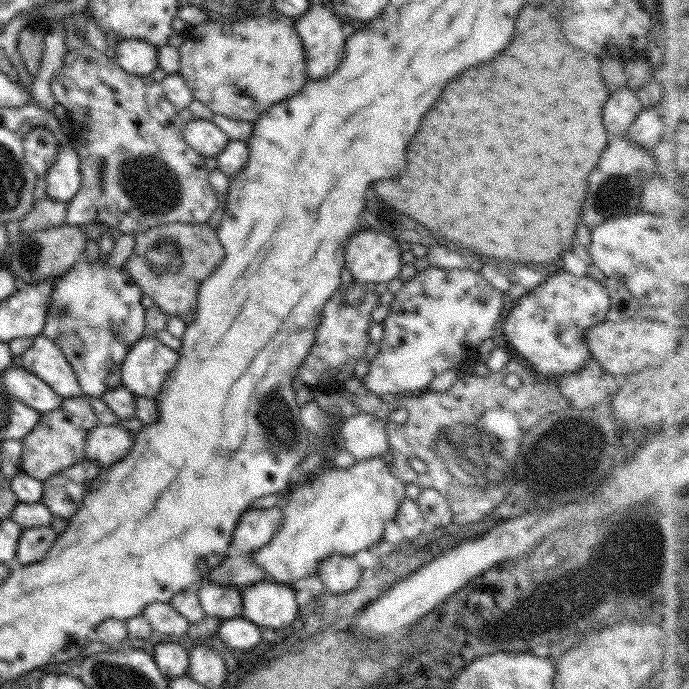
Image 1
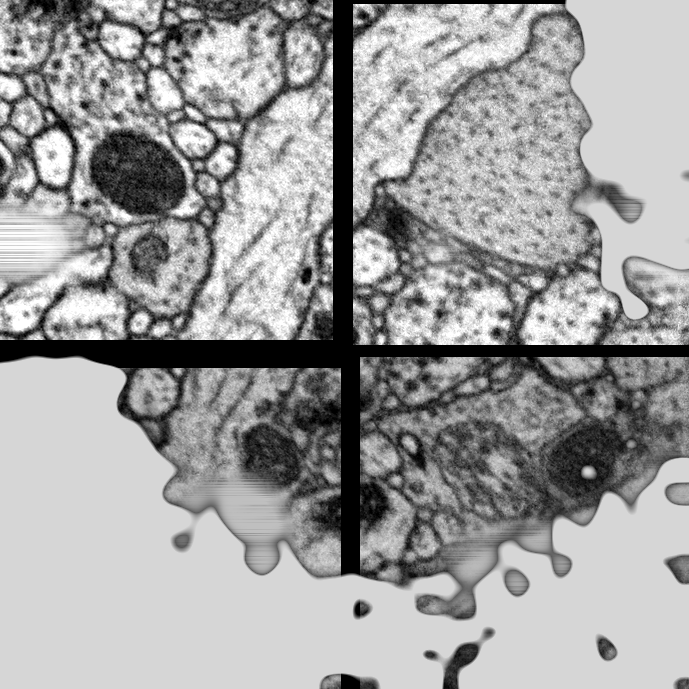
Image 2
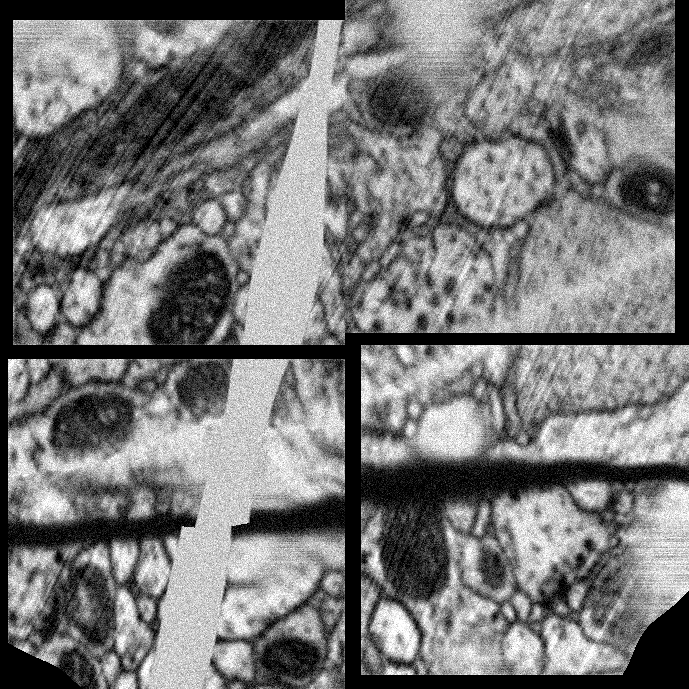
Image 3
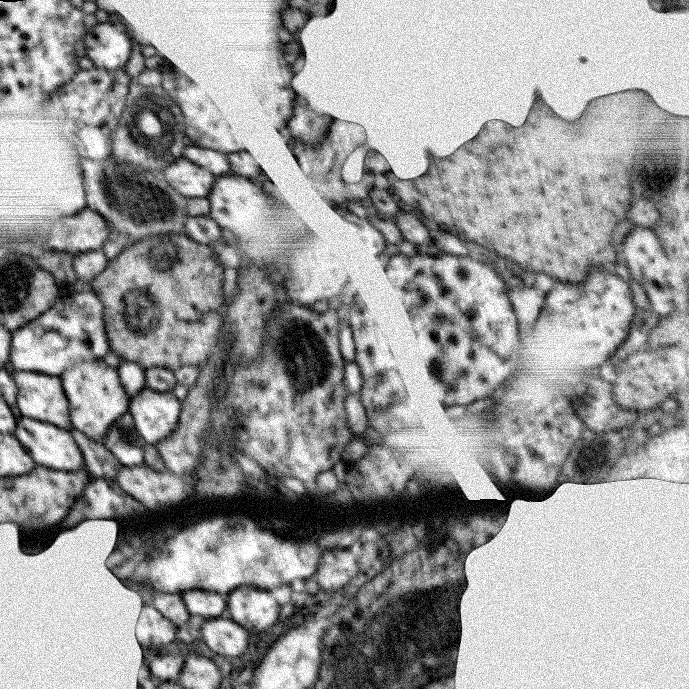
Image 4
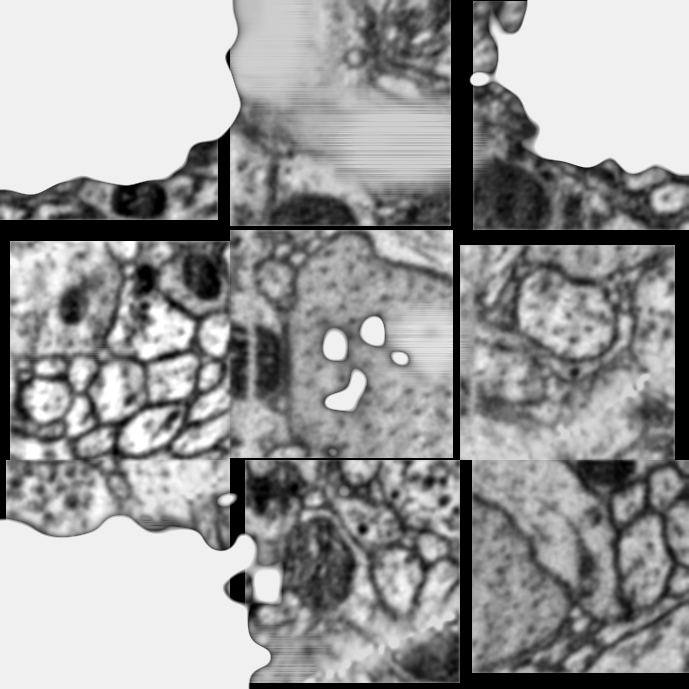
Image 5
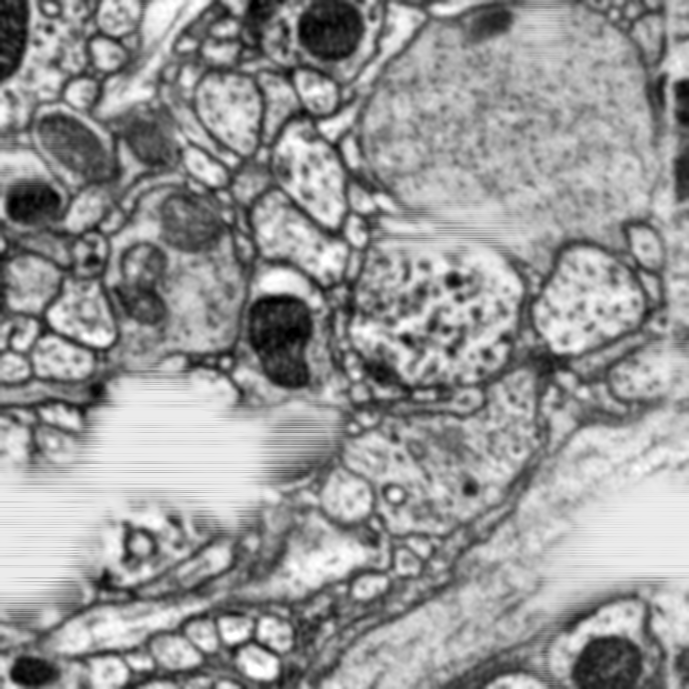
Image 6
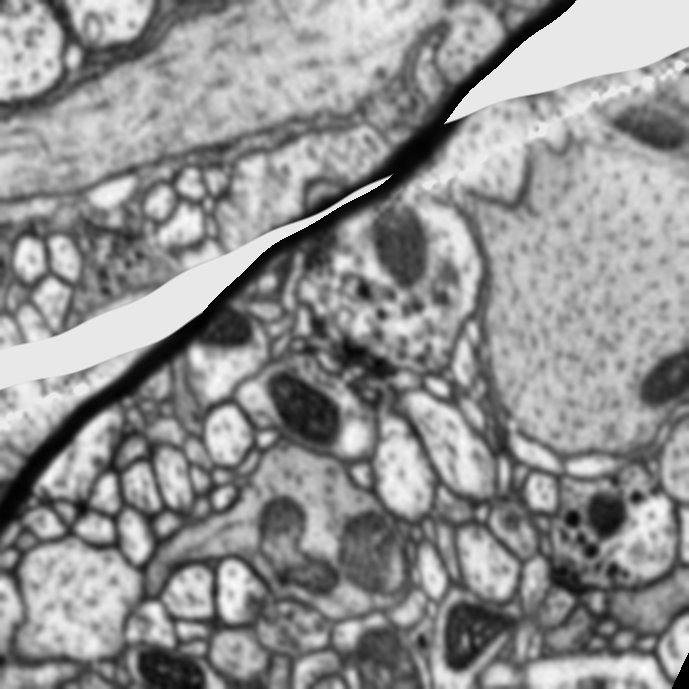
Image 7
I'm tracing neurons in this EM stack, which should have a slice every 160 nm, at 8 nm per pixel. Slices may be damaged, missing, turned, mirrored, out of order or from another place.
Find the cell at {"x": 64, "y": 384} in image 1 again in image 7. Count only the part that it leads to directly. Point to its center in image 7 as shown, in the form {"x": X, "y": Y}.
{"x": 189, "y": 596}

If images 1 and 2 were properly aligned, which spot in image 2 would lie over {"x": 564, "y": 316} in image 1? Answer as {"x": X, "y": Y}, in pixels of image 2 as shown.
{"x": 572, "y": 319}

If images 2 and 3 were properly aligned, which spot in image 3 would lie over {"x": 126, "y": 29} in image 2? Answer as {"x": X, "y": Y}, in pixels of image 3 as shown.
{"x": 525, "y": 644}

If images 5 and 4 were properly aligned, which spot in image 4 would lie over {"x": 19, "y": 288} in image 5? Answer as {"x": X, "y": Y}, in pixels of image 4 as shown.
{"x": 195, "y": 300}

